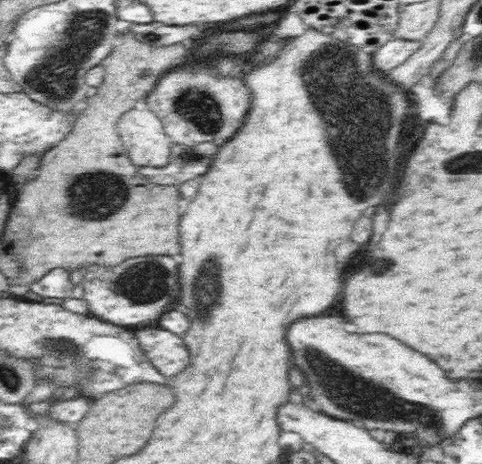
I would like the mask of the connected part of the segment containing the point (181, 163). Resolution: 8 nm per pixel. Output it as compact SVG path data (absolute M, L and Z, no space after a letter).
M202 142L195 146L173 144L169 161L165 161L165 165L137 165L135 173L143 175L151 183L178 187L182 182L199 179L206 173L217 151L218 142Z

